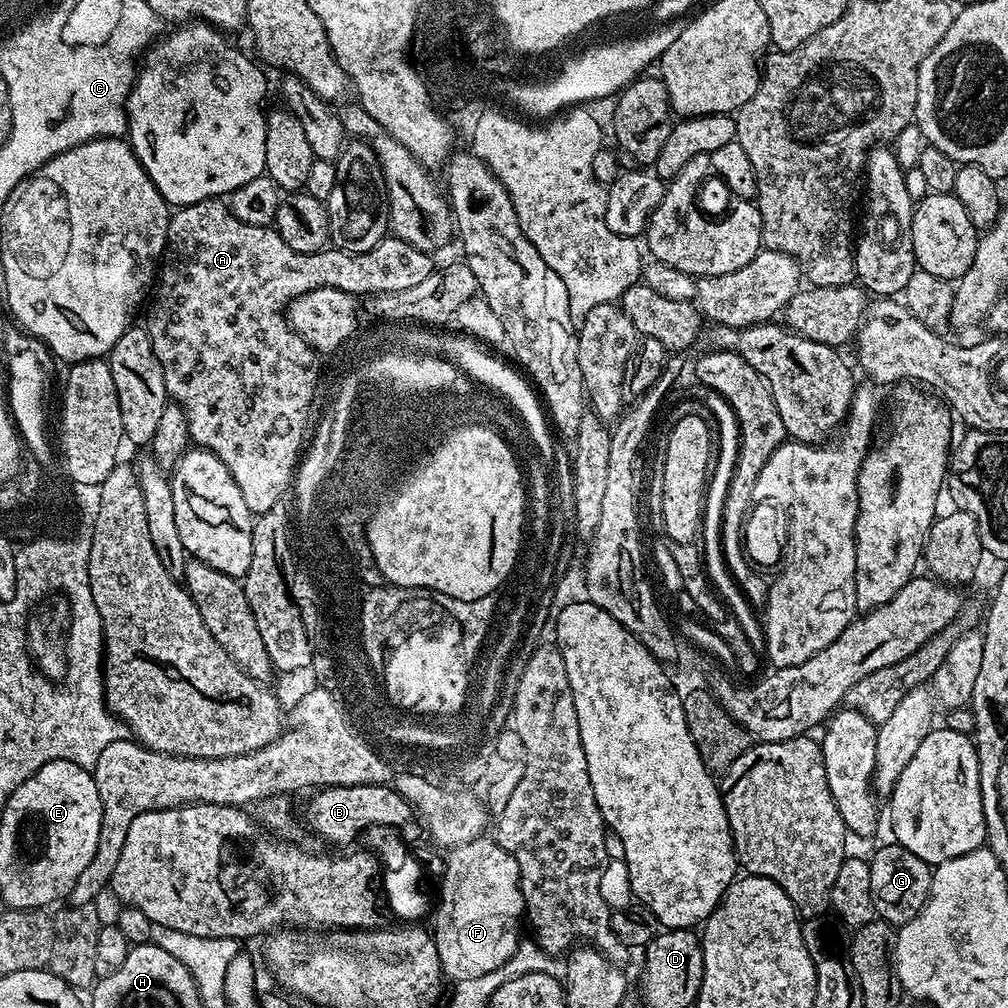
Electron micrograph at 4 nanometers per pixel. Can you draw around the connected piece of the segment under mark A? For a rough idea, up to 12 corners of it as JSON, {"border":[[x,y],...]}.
{"border":[[177,207],[146,327],[195,447],[252,513],[311,416],[289,304],[410,290],[433,257],[290,250]]}

